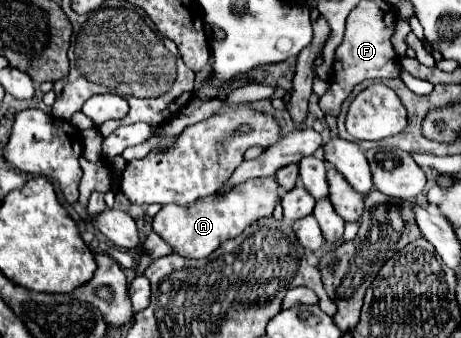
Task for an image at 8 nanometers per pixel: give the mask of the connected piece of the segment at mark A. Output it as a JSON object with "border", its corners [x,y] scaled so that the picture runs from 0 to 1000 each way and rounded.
{"border":[[[597,524],[544,530],[510,553],[510,565],[492,571],[492,583],[475,583],[475,589],[466,589],[462,577],[440,583],[440,595],[423,595],[423,607],[414,612],[358,607],[332,648],[332,683],[362,725],[371,725],[375,749],[401,766],[445,766],[484,713],[514,701],[536,666],[544,666],[544,654],[588,636],[601,589],[605,589],[605,565],[601,565]]]}

